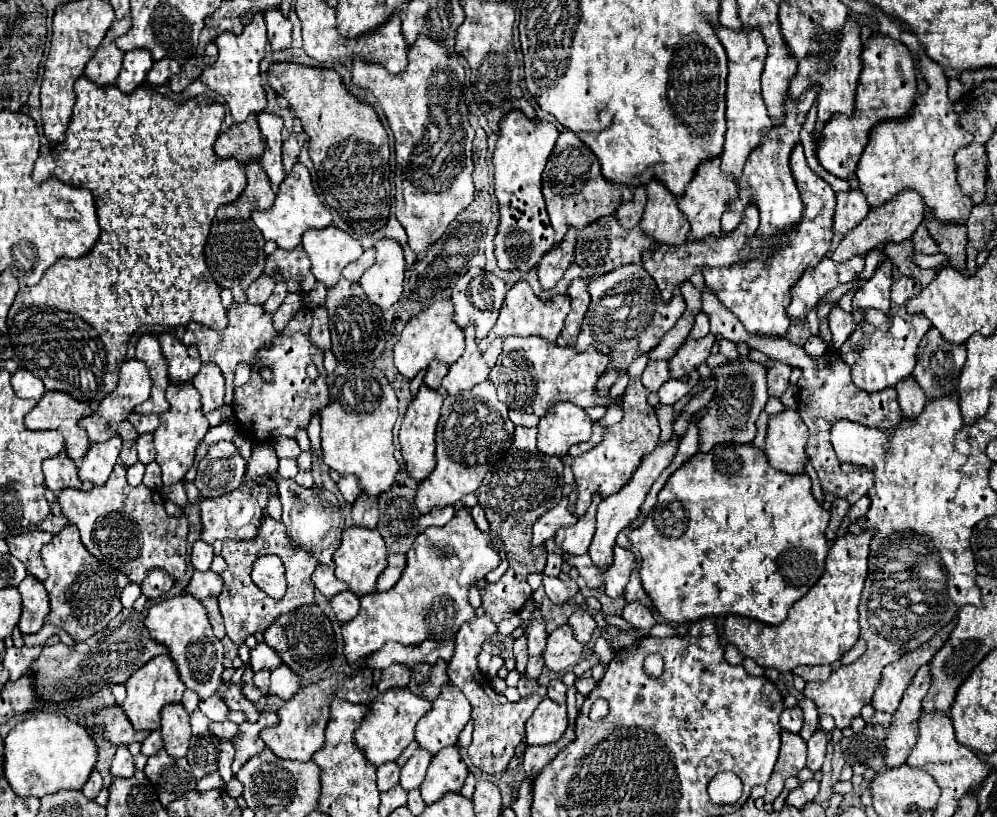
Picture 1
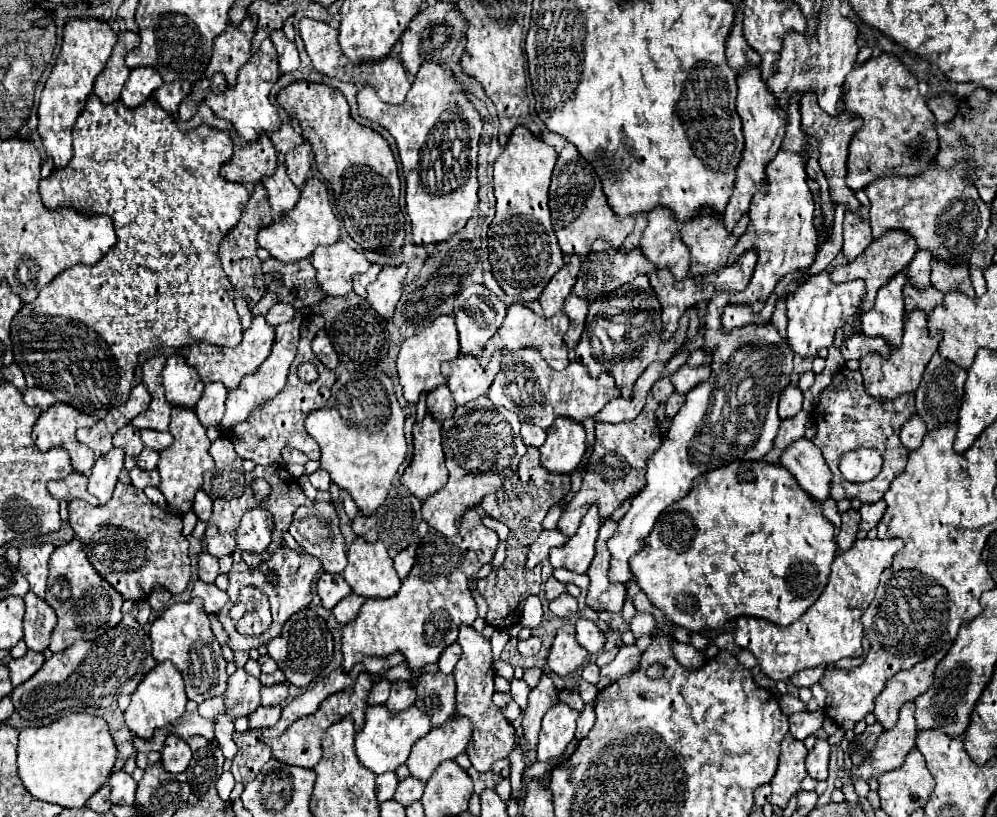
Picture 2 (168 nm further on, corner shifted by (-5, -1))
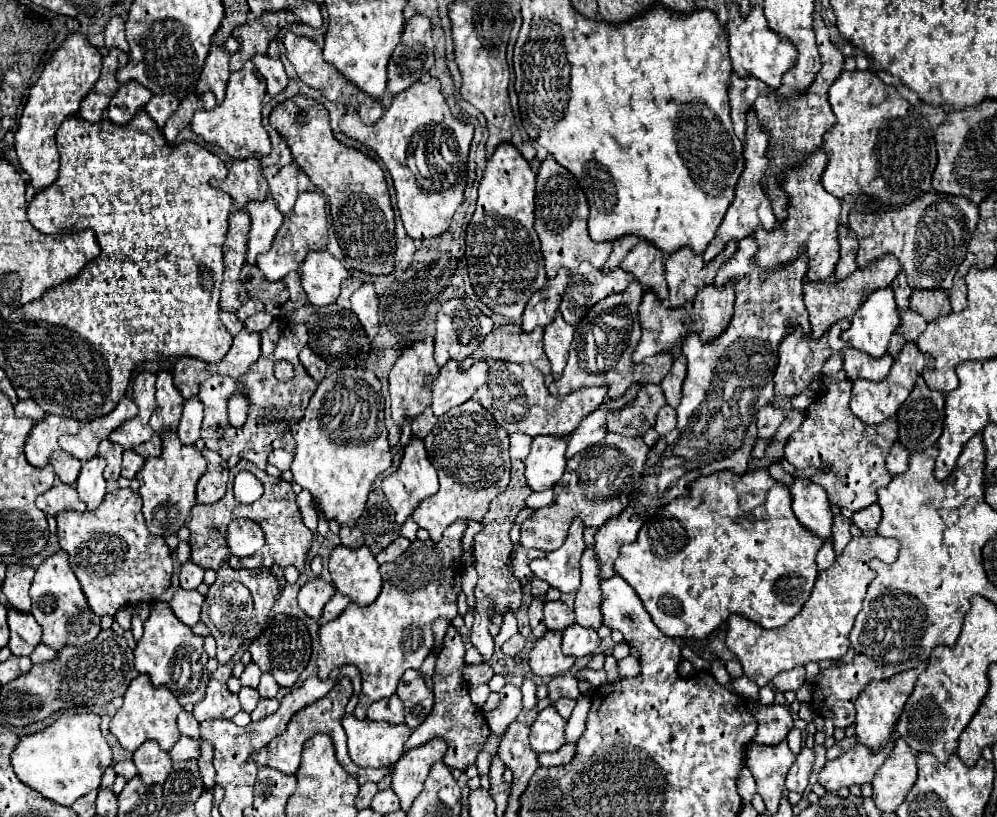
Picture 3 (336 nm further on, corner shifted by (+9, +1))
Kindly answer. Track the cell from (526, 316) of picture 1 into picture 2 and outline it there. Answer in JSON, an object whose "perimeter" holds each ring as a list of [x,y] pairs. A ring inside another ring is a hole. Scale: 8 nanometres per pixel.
{"perimeter":[[[512,304],[508,308],[508,314],[500,326],[500,330],[492,336],[490,344],[498,350],[520,350],[520,348],[534,348],[542,354],[542,358],[554,368],[554,370],[564,370],[568,366],[568,352],[566,352],[566,344],[564,344],[564,334],[568,330],[568,318],[560,312],[548,320],[536,316],[530,308],[520,306],[520,304]]]}

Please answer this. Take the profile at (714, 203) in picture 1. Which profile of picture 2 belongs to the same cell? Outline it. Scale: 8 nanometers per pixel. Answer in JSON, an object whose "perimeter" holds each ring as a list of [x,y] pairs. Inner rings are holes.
{"perimeter":[[[698,216],[680,228],[682,242],[690,250],[690,274],[704,276],[726,266],[736,238],[744,234],[748,218],[742,218],[730,234],[720,222],[710,216]]]}

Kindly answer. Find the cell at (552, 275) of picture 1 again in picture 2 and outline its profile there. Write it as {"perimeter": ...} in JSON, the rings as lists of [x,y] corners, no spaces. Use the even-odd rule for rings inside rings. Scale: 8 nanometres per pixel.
{"perimeter":[[[570,256],[570,262],[560,272],[554,274],[554,278],[550,280],[550,284],[546,286],[546,290],[538,300],[544,310],[544,318],[552,318],[554,314],[562,312],[564,300],[572,292],[572,286],[576,284],[578,270],[580,270],[580,258]]]}

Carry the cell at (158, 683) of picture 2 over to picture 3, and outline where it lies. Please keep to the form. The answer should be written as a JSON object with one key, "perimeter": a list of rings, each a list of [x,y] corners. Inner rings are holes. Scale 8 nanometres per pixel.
{"perimeter":[[[140,674],[134,678],[124,694],[124,704],[118,708],[110,722],[110,732],[118,738],[122,748],[134,752],[142,742],[146,740],[156,740],[160,748],[170,750],[174,742],[180,738],[178,726],[176,726],[176,716],[182,710],[178,704],[178,698],[166,688],[166,686],[154,686],[146,674]]]}

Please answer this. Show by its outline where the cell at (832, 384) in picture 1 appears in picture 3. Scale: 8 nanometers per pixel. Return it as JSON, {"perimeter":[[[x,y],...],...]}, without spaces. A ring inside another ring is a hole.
{"perimeter":[[[850,380],[832,382],[828,384],[826,392],[814,398],[814,402],[806,410],[802,426],[790,436],[786,458],[798,470],[810,466],[818,468],[818,472],[810,476],[810,480],[820,484],[828,492],[830,504],[848,508],[850,512],[858,512],[874,504],[876,490],[892,480],[886,468],[886,456],[890,452],[890,444],[898,438],[898,422],[896,418],[888,418],[876,426],[864,424],[850,412],[850,390]]]}

